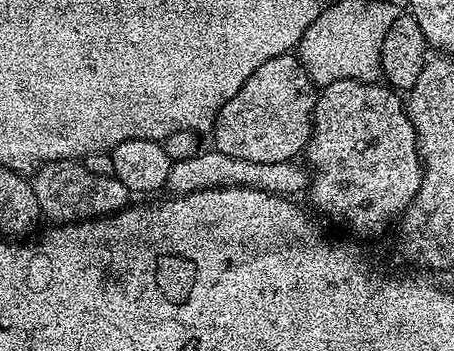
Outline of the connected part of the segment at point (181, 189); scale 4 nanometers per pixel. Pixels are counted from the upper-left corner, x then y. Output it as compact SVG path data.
M203 149L193 157L185 157L172 162L166 190L171 195L188 195L194 191L204 191L214 187L252 187L258 191L269 191L274 195L295 197L298 191L303 190L304 192L309 185L308 168L302 162L300 163L299 161L290 163L285 161L276 163L245 161L237 157L229 157L214 149L208 149L208 151Z

